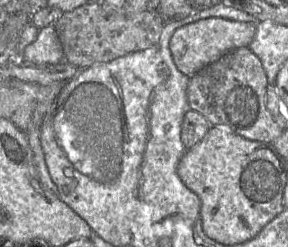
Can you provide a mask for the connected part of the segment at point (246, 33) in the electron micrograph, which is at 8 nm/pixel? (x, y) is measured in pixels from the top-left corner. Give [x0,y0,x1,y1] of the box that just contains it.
[170,17,257,78]

